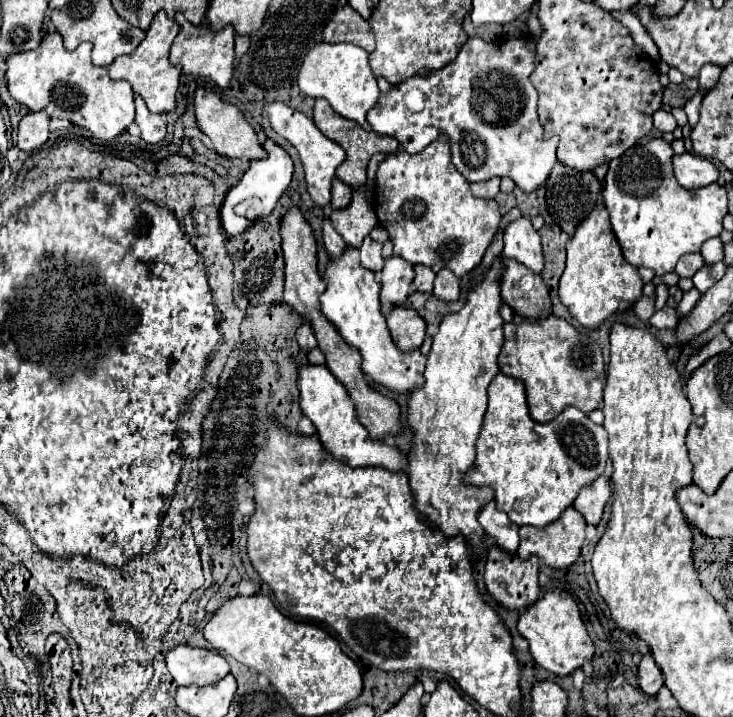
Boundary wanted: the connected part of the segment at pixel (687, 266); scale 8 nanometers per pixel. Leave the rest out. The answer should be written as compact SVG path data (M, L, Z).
M684 254L676 264L676 274L680 278L692 278L694 272L698 272L698 268L702 268L702 264L704 264L702 254Z

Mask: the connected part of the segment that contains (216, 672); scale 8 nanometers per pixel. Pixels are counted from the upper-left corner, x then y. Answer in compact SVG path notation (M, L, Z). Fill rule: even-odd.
M176 646L166 654L166 666L180 686L208 686L222 680L230 666L214 650Z

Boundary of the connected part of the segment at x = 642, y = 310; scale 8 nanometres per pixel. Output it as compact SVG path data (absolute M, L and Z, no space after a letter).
M640 296L634 304L634 312L636 312L636 318L642 320L642 322L648 322L648 318L654 314L654 300L656 296Z

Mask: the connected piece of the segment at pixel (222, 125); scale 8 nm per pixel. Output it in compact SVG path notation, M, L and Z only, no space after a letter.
M202 86L196 89L194 104L196 104L198 126L212 140L218 154L222 154L226 158L242 158L242 156L246 156L250 160L258 160L258 158L266 156L266 150L258 142L254 128L250 126L250 122L244 118L244 114L236 106L226 103L210 88Z

